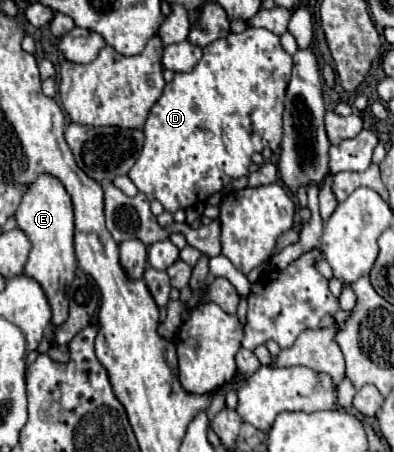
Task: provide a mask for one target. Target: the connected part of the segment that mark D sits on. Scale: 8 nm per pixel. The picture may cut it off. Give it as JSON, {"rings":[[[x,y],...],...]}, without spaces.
{"rings":[[[247,27],[239,35],[231,33],[207,45],[195,69],[191,73],[177,73],[175,79],[165,85],[161,99],[153,105],[145,123],[145,145],[129,171],[129,179],[149,201],[157,199],[165,211],[175,213],[177,209],[193,207],[195,199],[205,201],[231,181],[247,175],[253,153],[261,153],[265,147],[279,149],[281,145],[281,115],[291,69],[291,55],[283,51],[279,37],[267,29]]]}

